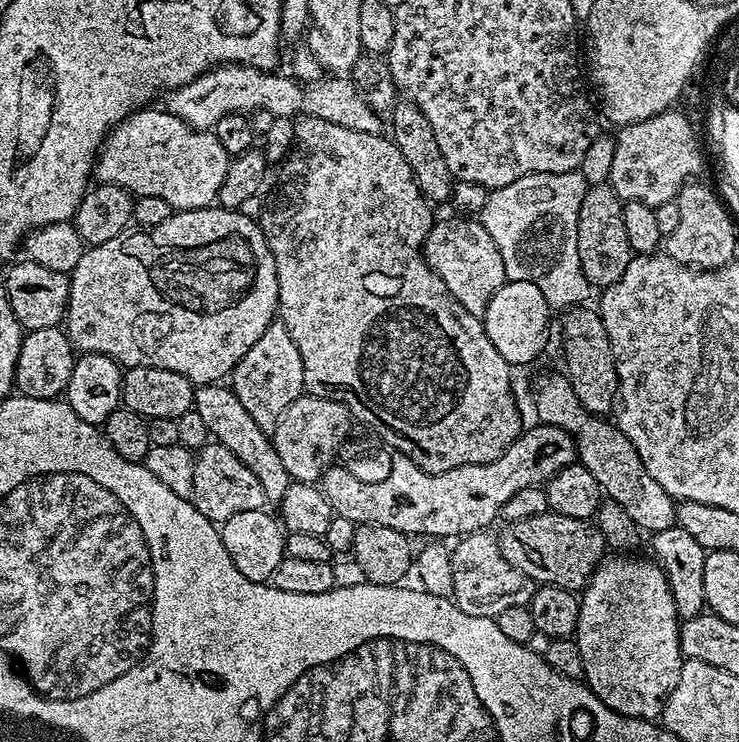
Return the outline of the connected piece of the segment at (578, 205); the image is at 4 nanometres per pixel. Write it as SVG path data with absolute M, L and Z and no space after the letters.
M580 171L550 174L526 174L510 186L489 191L488 201L480 208L479 222L486 228L498 251L502 254L502 263L508 280L534 282L546 298L549 309L567 310L585 303L590 293L586 274L582 274L582 262L578 262L578 210L582 210L582 198L588 189L588 179Z

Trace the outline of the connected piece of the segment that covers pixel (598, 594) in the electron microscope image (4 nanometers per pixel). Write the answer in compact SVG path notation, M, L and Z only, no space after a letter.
M612 554L600 561L591 581L582 589L574 639L578 654L582 654L584 680L589 690L619 716L655 721L663 717L666 702L674 686L678 686L678 674L682 674L685 659L680 653L682 621L676 615L670 582L655 559L647 559L643 560L640 554Z

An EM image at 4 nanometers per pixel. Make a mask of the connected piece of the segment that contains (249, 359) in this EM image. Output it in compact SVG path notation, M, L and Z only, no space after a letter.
M273 322L262 338L246 350L230 374L230 387L238 402L246 406L250 418L254 418L254 422L270 434L276 428L278 418L282 418L286 406L305 391L302 354L298 354L298 346L294 346L294 338L290 338L285 324Z

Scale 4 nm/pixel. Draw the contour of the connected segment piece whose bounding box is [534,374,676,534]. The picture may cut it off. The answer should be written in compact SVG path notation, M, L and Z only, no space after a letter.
M546 374L534 386L534 408L540 424L564 429L575 439L579 463L598 479L601 491L609 499L618 502L626 514L634 519L637 528L655 534L675 527L676 501L654 481L643 466L634 444L615 423L588 412L578 402L573 388L567 384L550 386L550 378Z

